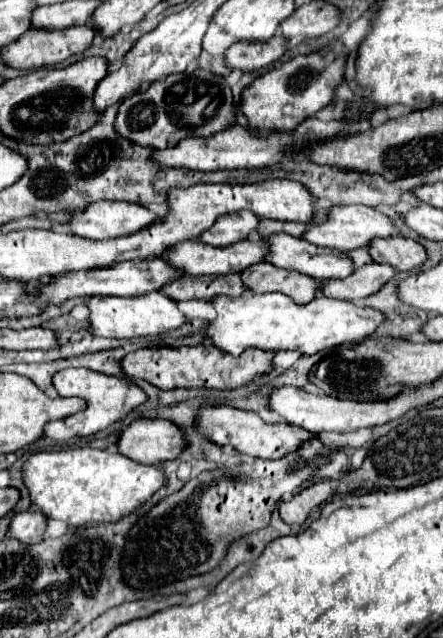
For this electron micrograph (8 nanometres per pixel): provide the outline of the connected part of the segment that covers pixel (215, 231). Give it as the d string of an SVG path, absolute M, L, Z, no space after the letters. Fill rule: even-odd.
M238 211L234 215L226 215L218 219L218 223L210 227L210 231L204 231L200 241L208 245L212 243L232 243L234 245L246 239L250 233L254 233L258 223L260 223L260 217L254 215L252 211Z

